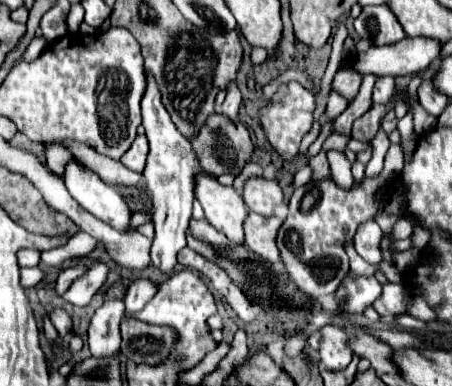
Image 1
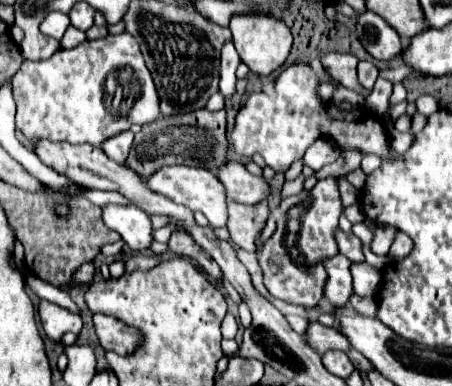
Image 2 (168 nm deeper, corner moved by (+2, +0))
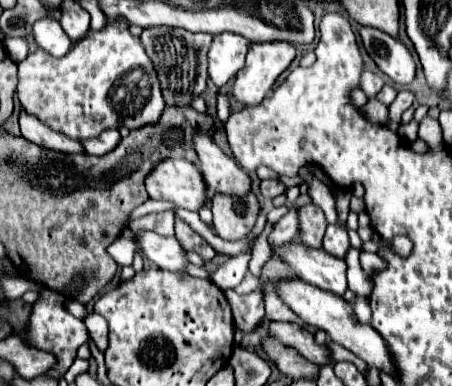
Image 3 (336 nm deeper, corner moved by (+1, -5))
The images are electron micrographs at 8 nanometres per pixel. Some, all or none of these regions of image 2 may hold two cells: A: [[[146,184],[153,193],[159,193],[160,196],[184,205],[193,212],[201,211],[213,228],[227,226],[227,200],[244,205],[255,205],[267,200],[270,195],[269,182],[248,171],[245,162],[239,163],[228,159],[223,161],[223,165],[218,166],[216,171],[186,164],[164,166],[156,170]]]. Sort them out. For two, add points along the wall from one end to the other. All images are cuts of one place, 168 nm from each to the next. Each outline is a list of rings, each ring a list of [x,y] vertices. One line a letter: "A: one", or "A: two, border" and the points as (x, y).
A: two, border (216, 171), (216, 176), (223, 186), (227, 199)

